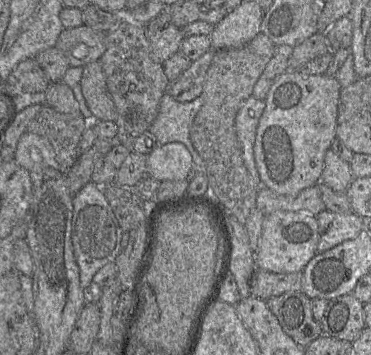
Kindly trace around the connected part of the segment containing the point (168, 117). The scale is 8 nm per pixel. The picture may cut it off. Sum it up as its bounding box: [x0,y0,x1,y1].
[149,93,202,181]

